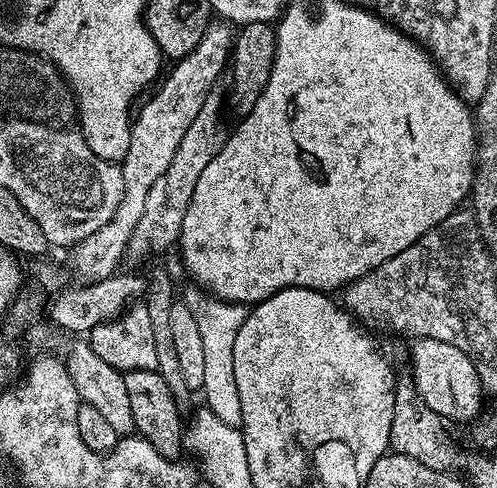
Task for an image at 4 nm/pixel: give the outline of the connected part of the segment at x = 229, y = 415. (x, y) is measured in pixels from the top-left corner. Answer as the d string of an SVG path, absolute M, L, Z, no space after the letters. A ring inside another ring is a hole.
M189 284L183 295L186 306L191 308L191 316L199 328L199 337L203 339L203 384L200 393L205 394L204 405L223 424L240 427L243 407L239 405L239 388L235 388L235 336L239 336L239 328L243 328L247 310L240 302L225 302L222 298L214 298L208 290L202 290L196 284Z

